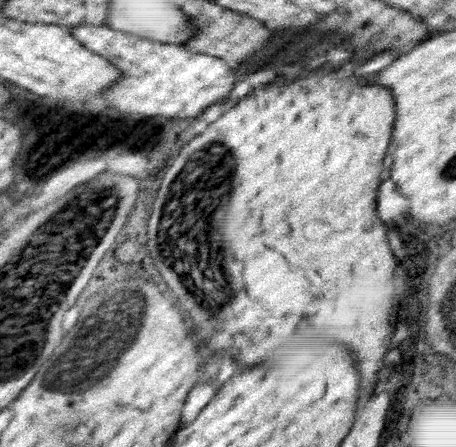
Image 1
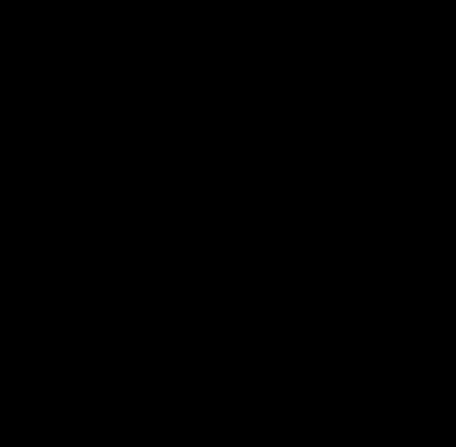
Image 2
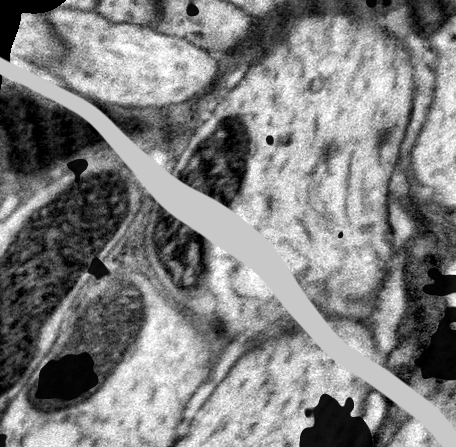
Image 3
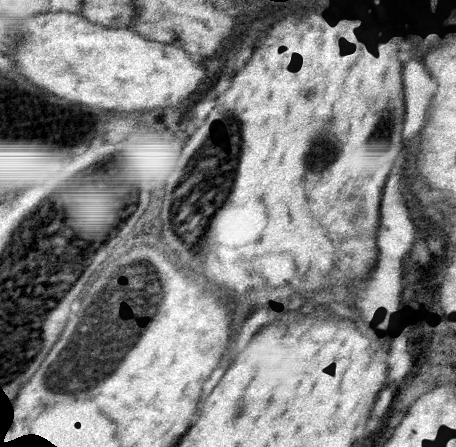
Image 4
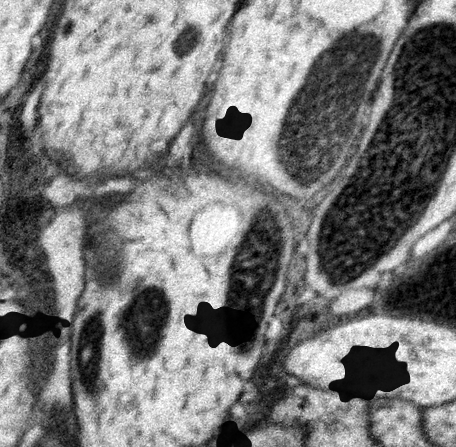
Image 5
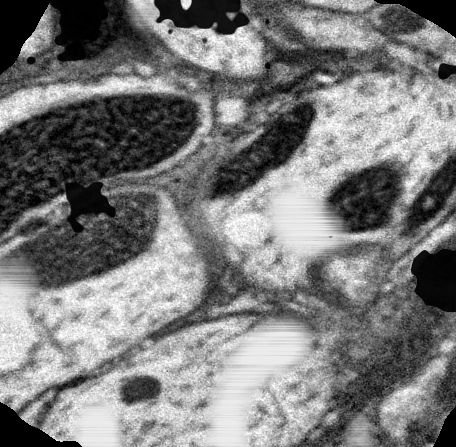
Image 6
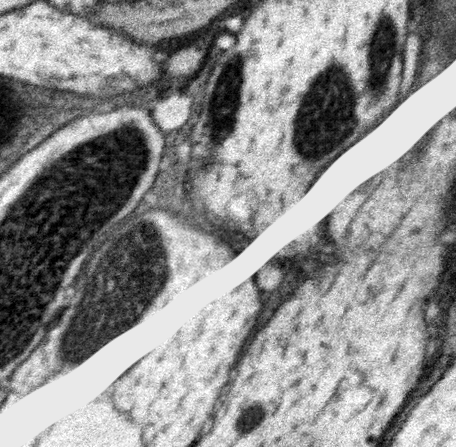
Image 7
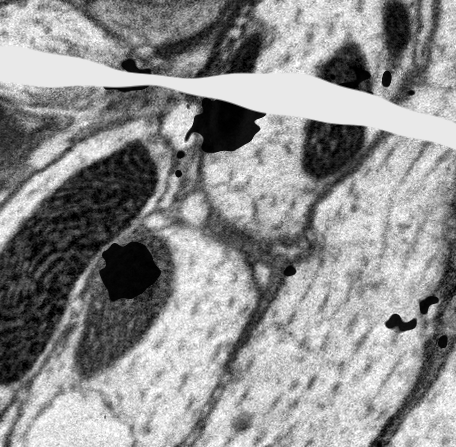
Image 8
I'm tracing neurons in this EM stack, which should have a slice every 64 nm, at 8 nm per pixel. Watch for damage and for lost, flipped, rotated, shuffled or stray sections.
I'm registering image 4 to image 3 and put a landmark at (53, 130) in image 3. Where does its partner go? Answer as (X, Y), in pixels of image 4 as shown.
(57, 126)

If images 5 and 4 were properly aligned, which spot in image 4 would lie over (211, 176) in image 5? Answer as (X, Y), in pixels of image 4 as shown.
(237, 273)

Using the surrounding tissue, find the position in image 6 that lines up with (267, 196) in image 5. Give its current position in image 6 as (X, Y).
(181, 218)

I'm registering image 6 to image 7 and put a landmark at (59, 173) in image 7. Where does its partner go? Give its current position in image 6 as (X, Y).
(112, 107)

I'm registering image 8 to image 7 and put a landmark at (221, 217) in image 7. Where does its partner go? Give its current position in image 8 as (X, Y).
(226, 235)

